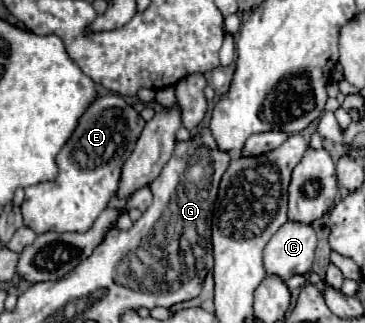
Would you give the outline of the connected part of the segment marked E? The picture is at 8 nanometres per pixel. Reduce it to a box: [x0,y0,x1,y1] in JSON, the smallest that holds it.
[21,93,145,235]

